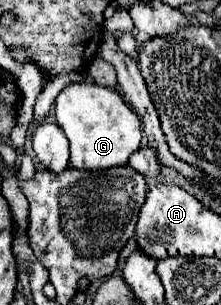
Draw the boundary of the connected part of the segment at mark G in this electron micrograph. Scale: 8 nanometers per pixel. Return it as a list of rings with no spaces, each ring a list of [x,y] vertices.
[[[69,83],[63,87],[55,101],[57,125],[63,129],[65,137],[71,143],[71,161],[73,169],[103,171],[111,167],[127,165],[129,157],[137,153],[141,143],[141,121],[125,105],[121,95],[109,87],[87,85],[87,83]]]

